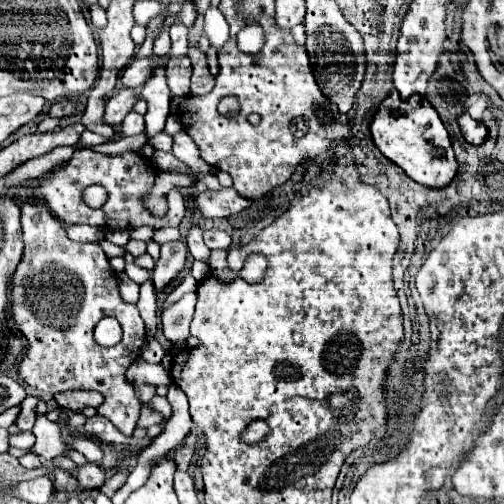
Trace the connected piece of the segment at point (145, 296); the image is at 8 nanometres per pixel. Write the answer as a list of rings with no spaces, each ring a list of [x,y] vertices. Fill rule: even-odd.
[[[151,279],[145,281],[145,285],[141,285],[141,297],[137,301],[137,307],[139,307],[141,319],[145,321],[147,335],[155,335],[159,311],[157,311],[157,295],[155,295],[155,287]]]

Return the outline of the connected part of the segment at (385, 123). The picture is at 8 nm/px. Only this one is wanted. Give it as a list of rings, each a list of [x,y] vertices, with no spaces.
[[[393,89],[375,113],[375,119],[371,123],[371,135],[379,151],[389,161],[399,165],[407,173],[407,177],[411,177],[423,187],[443,189],[457,175],[459,165],[451,147],[449,133],[431,103],[419,95],[413,95],[411,99],[403,101]]]

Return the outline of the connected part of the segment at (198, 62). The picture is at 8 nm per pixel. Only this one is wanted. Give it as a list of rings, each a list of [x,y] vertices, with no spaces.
[[[191,45],[189,47],[189,57],[193,61],[193,77],[191,77],[191,95],[205,95],[213,89],[215,79],[209,73],[209,69],[205,67],[205,53],[197,47]]]

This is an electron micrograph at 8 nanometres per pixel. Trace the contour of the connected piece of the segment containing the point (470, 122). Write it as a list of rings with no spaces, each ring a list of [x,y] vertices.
[[[463,113],[459,117],[459,127],[461,127],[465,141],[471,143],[471,145],[481,145],[487,139],[487,127],[481,121],[471,119],[469,113]]]

